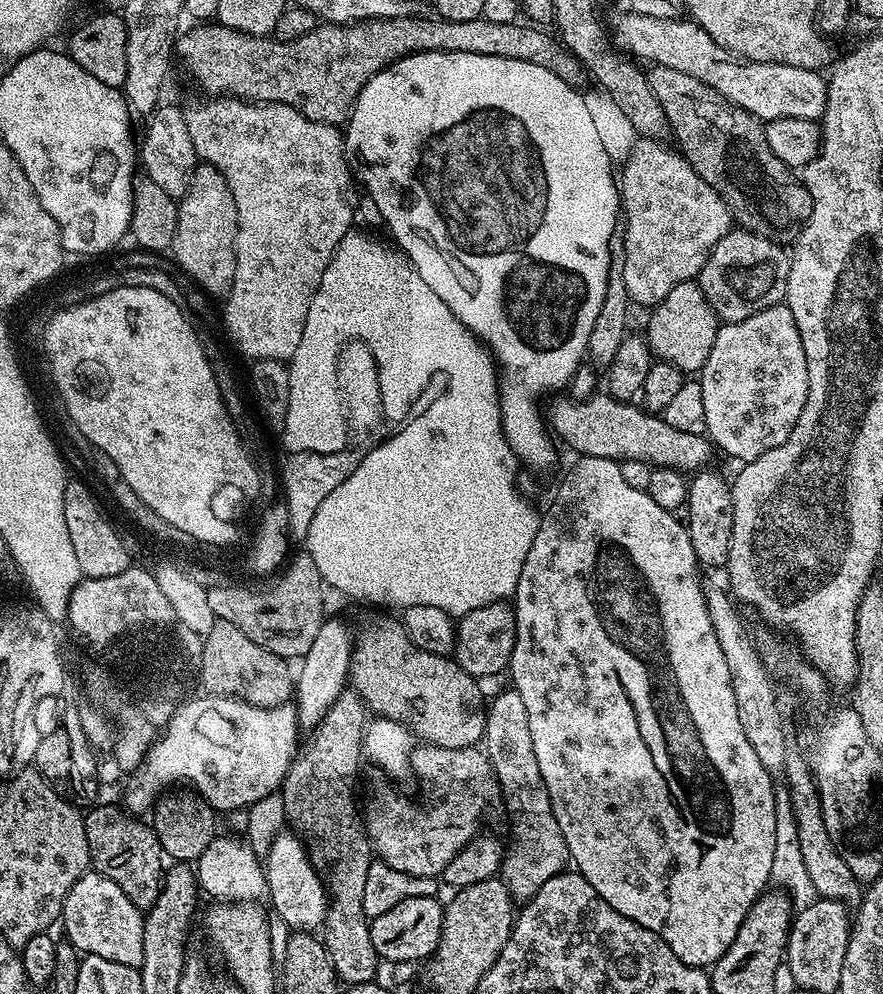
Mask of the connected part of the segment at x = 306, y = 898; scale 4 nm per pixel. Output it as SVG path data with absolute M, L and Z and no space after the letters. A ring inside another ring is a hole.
M292 830L277 833L262 863L264 877L268 879L266 896L272 899L272 912L292 930L319 929L323 925L324 915L328 913L328 889L305 841Z

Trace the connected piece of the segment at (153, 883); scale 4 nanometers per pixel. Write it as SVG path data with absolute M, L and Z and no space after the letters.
M99 804L92 806L97 808L89 807L89 812L84 816L91 867L110 878L110 882L118 882L118 886L122 886L122 894L126 894L126 898L130 898L136 908L150 909L158 898L166 871L166 860L160 851L156 831L145 821L143 824L140 821L143 819L133 818L123 807Z

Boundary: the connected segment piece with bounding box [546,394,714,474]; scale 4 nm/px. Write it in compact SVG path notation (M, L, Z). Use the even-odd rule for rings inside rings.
M594 394L589 400L563 399L546 408L546 420L551 431L557 437L560 435L580 456L610 458L617 462L644 460L652 466L676 468L685 474L711 465L708 463L714 453L712 441L698 434L674 430L674 426L665 422L663 415L653 414L635 403L616 400L607 394Z

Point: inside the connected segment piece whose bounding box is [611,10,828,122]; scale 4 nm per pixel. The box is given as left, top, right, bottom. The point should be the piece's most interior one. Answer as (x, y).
(767, 91)

